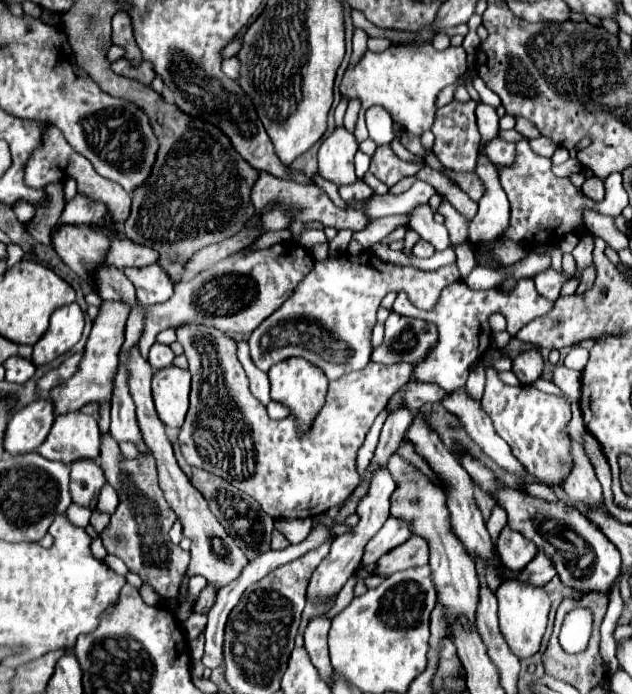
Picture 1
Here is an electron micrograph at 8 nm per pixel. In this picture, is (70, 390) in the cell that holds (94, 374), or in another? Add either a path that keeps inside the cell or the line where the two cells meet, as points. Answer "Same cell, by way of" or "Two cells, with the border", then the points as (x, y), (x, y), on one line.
Same cell, by way of (84, 384)

